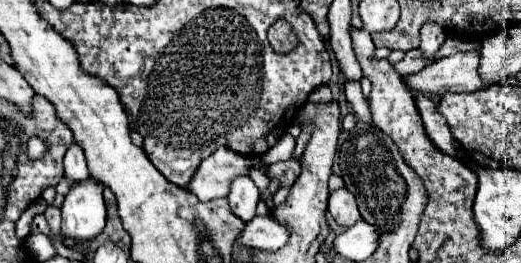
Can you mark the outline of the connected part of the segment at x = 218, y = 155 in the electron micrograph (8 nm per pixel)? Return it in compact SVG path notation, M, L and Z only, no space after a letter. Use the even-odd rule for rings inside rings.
M220 147L214 155L200 163L186 189L194 193L200 201L226 197L232 179L238 175L246 175L246 167L250 165L254 165L252 159L246 159L240 153Z

